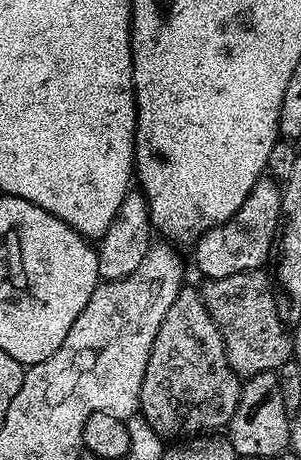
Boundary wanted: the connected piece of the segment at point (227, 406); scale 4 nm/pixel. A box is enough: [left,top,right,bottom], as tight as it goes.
[138,287,243,439]

